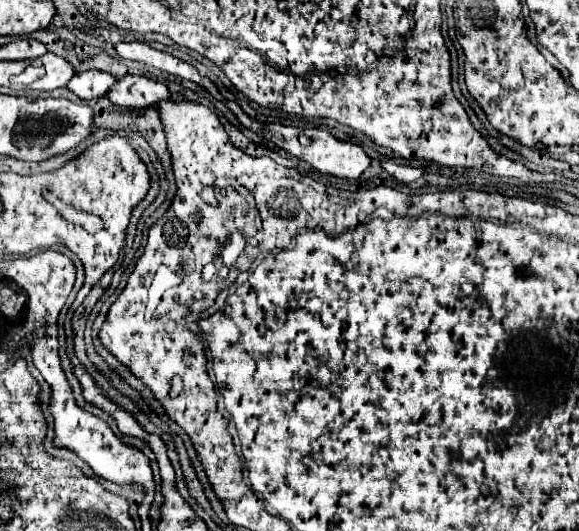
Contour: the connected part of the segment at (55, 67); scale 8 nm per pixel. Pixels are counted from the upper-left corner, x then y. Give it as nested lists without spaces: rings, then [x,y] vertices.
[[[46,54],[46,76],[32,82],[30,88],[32,90],[42,90],[42,92],[50,92],[56,88],[62,88],[70,82],[74,74],[74,68],[68,60],[64,60],[62,56],[56,54]]]

